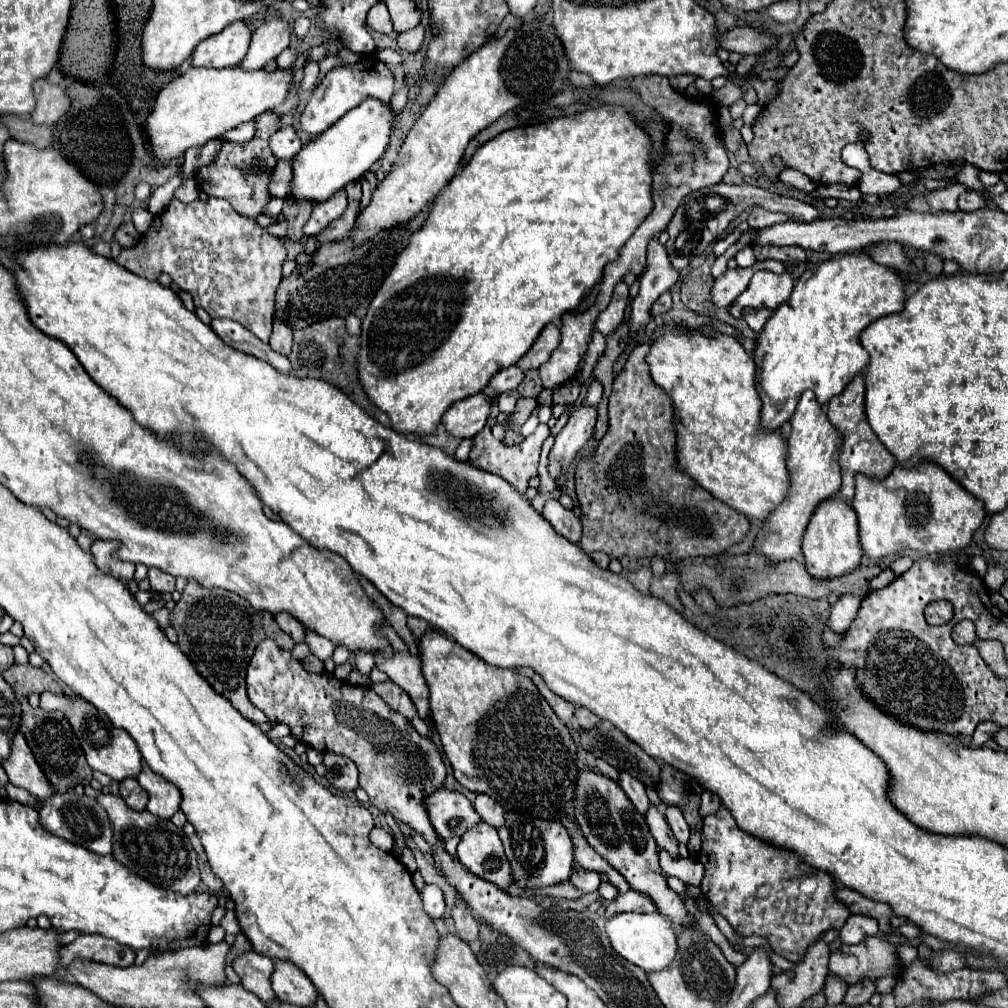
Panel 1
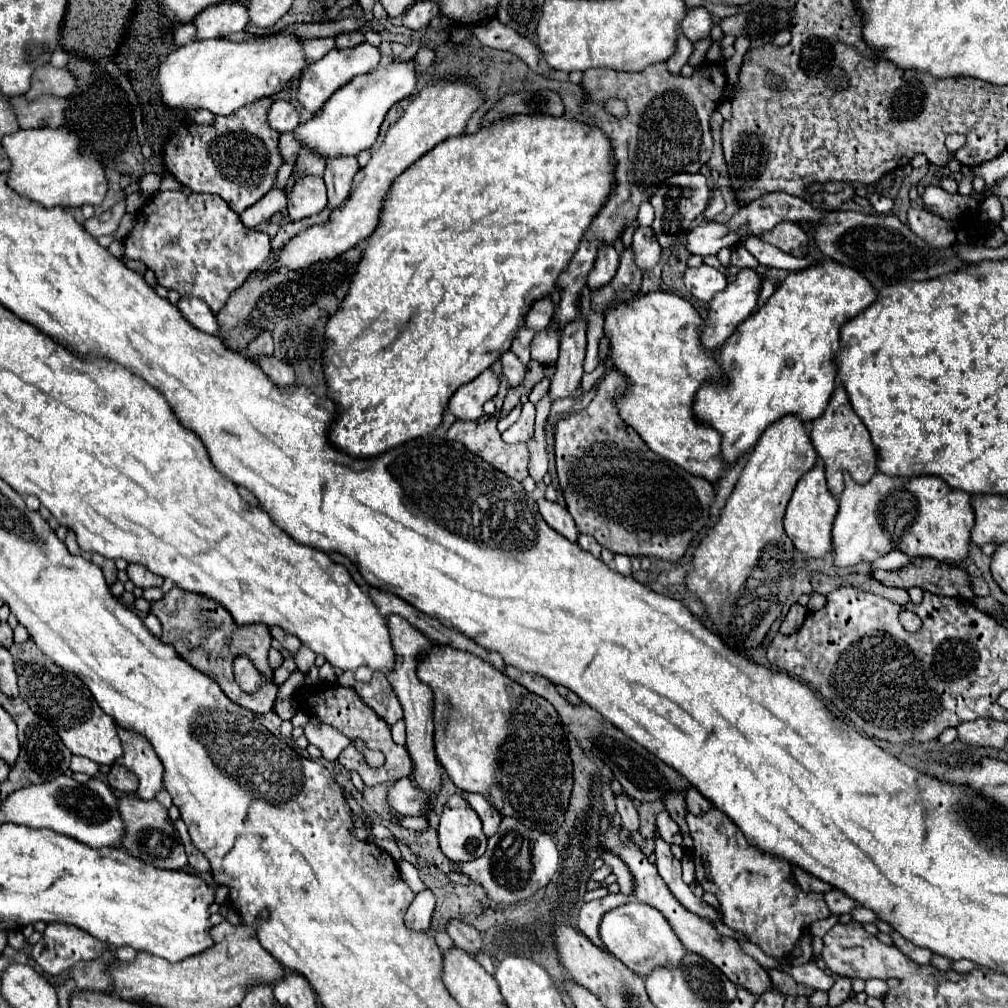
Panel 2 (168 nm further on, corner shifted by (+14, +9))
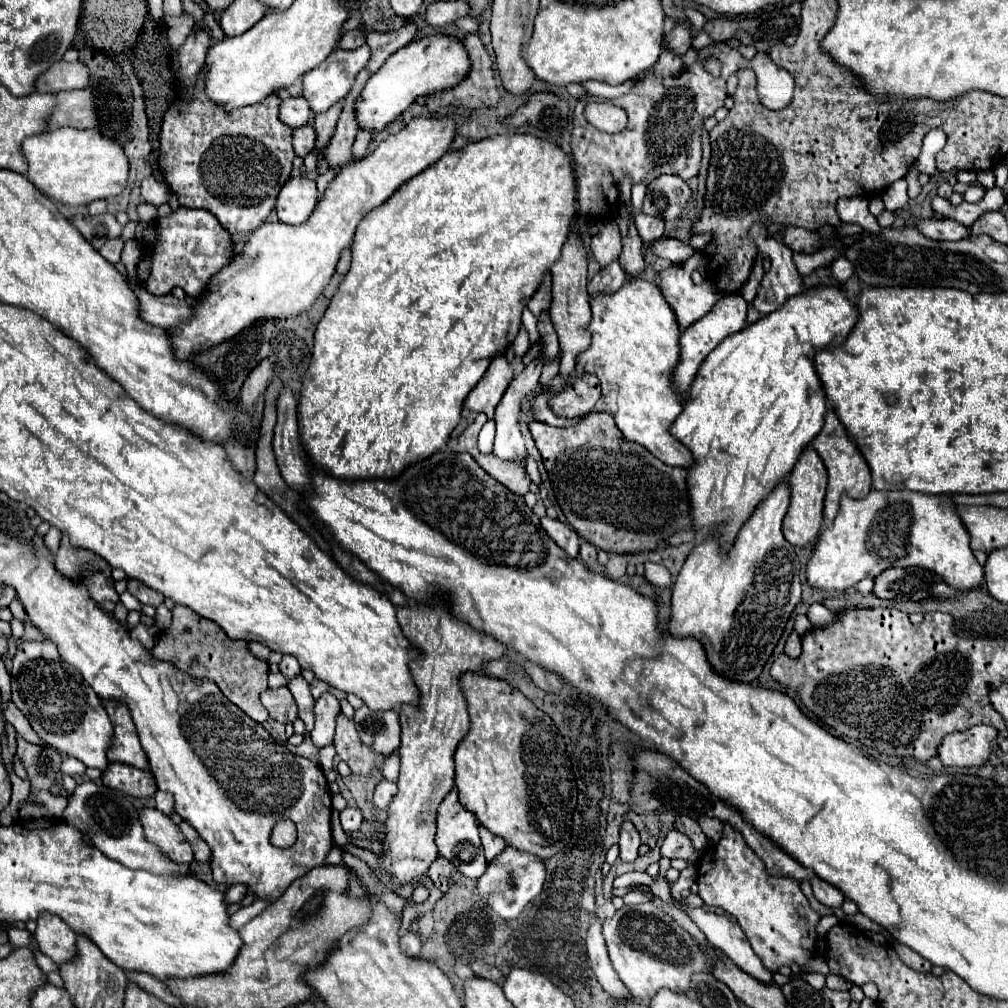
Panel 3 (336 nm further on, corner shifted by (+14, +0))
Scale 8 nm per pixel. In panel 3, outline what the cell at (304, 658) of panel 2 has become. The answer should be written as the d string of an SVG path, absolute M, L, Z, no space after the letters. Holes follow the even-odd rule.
M302 674L294 676L290 682L288 682L288 690L292 692L296 704L298 704L298 714L300 714L300 720L306 724L306 736L310 734L310 728L314 726L314 716L312 716L312 706L314 706L314 698L310 694L310 684L304 680Z

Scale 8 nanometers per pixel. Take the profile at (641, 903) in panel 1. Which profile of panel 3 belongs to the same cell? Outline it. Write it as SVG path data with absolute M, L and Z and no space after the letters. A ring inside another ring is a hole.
M596 916L588 928L588 936L586 936L586 954L588 954L588 962L598 978L598 982L602 984L602 988L614 996L614 998L620 998L620 996L630 996L628 988L624 988L622 980L618 978L616 970L612 968L610 964L610 958L608 958L608 952L606 952L606 944L604 944L604 934L602 934L602 924L604 924L604 918Z

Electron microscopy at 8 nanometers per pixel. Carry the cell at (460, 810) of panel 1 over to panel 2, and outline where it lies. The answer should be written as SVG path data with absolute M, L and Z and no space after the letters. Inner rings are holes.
M408 777L398 779L388 787L386 801L400 815L418 817L426 811L426 795L422 795L422 791L418 791Z

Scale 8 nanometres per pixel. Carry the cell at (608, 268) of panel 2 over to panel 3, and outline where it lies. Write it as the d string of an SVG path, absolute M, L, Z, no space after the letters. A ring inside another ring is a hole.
M604 222L604 226L598 230L598 234L590 240L590 250L594 260L600 264L600 268L606 268L610 262L618 260L622 252L620 244L620 232L616 222Z

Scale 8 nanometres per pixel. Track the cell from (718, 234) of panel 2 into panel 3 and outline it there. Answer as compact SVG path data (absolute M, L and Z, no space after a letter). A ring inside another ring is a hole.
M664 238L664 240L656 242L652 248L654 248L656 256L662 256L674 264L684 264L698 252L696 248L690 246L690 242L682 242L676 238Z

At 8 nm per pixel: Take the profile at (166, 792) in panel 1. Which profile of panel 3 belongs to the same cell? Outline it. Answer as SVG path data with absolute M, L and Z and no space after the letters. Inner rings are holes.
M106 702L104 708L108 710L110 720L114 720L112 722L114 724L114 740L112 740L112 748L108 752L108 760L130 764L138 770L150 772L148 756L144 754L144 750L140 746L140 738L138 738L138 732L136 732L130 712L116 702Z

